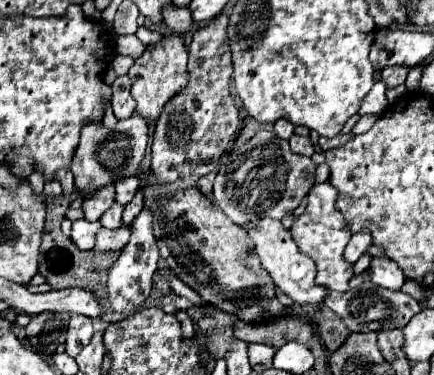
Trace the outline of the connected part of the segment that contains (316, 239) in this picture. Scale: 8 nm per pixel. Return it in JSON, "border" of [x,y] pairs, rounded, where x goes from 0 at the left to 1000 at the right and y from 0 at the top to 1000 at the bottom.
{"border":[[[760,485],[728,491],[710,517],[710,544],[705,544],[700,571],[673,597],[668,624],[673,624],[677,645],[687,651],[687,667],[710,677],[728,699],[728,715],[733,715],[728,757],[742,757],[756,773],[797,779],[802,747],[816,736],[816,725],[811,725],[811,704],[802,704],[788,677],[793,677],[793,661],[811,624],[802,624],[802,613],[793,613],[793,581],[770,555],[774,528],[779,528],[779,512]]]}

